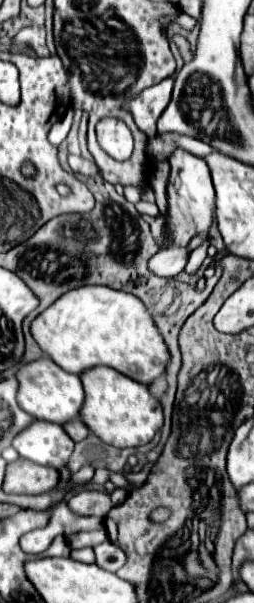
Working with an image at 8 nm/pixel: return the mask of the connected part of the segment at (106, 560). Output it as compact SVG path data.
M103 541L103 543L95 545L93 549L95 549L95 555L97 555L97 565L103 567L105 571L115 573L127 561L125 553L117 545L113 545L111 541Z

